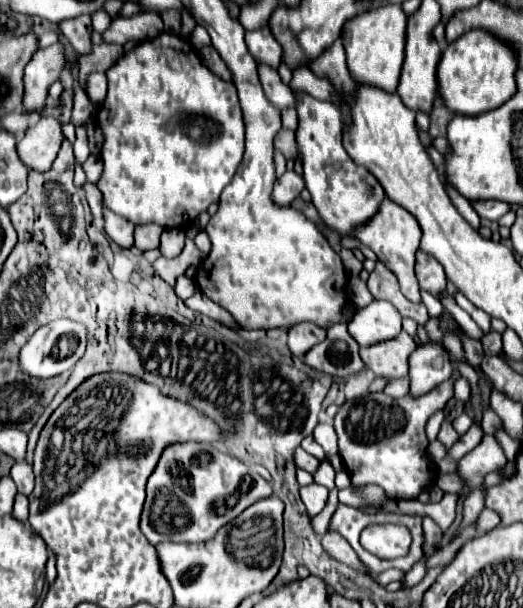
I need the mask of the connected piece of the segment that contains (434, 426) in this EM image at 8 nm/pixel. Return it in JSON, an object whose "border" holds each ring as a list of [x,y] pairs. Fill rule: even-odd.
{"border":[[[439,412],[439,416],[433,416],[431,420],[429,420],[429,424],[427,424],[427,436],[429,436],[429,440],[433,442],[433,440],[437,440],[437,434],[439,434],[439,428],[441,428],[441,422],[443,422],[443,412]]]}

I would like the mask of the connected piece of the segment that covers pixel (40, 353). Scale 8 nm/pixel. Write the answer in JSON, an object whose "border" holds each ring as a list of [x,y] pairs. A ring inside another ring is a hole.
{"border":[[[65,318],[65,320],[55,320],[51,324],[41,326],[31,336],[31,340],[23,346],[19,360],[21,360],[23,372],[27,372],[29,376],[51,378],[65,370],[71,370],[75,366],[75,362],[85,354],[85,348],[87,348],[87,328],[79,322]]]}

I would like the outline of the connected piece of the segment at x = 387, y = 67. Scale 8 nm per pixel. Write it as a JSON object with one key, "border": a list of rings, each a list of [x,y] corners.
{"border":[[[387,4],[369,12],[363,12],[343,26],[343,44],[347,52],[347,66],[351,78],[357,84],[371,84],[387,92],[395,92],[399,84],[403,48],[405,48],[407,16],[399,4]]]}

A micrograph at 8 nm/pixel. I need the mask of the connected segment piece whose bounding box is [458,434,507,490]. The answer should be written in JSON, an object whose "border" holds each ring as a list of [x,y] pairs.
{"border":[[[485,434],[480,444],[458,461],[458,470],[475,490],[483,484],[485,474],[501,470],[507,464],[505,452],[494,436]]]}

